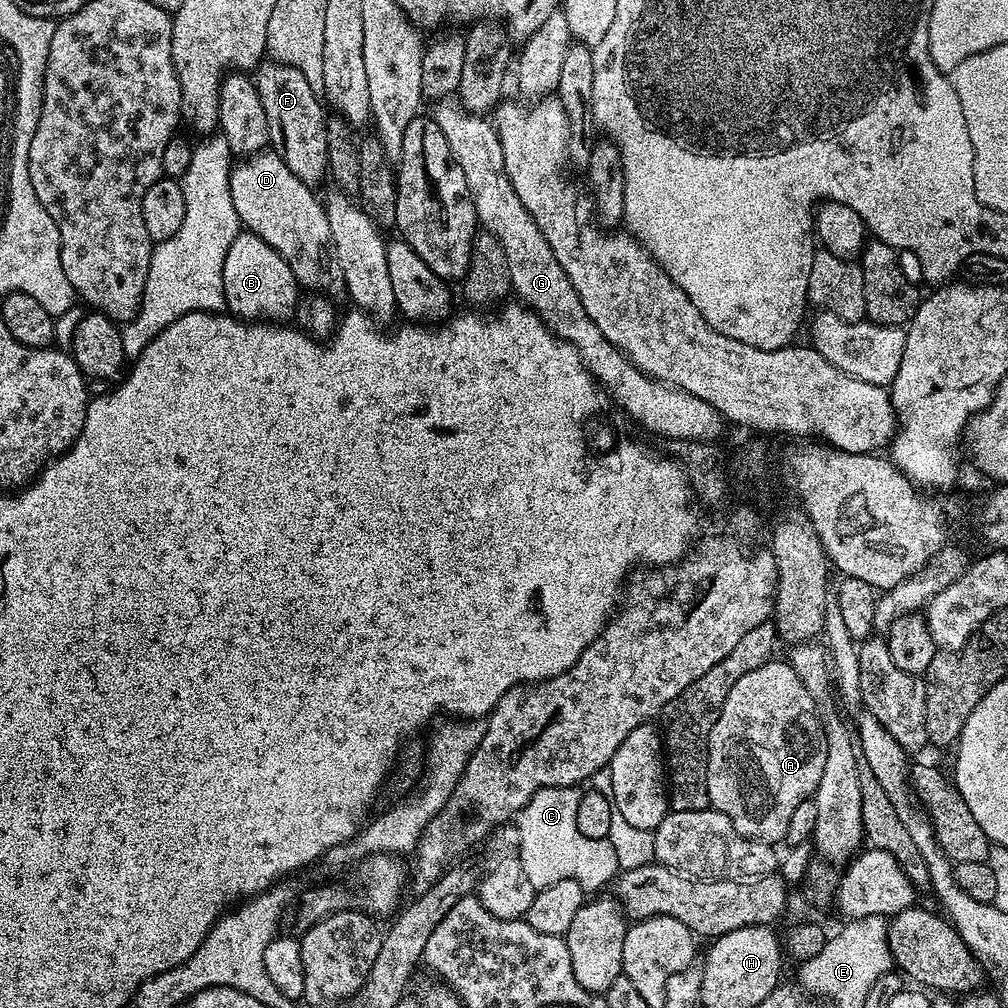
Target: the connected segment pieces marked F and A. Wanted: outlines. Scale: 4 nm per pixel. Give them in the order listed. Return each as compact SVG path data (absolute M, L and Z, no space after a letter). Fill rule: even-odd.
M266 60L254 74L256 89L266 113L269 145L277 156L283 158L299 180L311 188L318 187L323 176L327 175L327 130L326 111L300 69L280 62Z
M779 658L767 660L758 666L758 670L750 670L750 674L742 674L742 678L734 682L714 722L714 730L710 730L706 770L708 803L730 818L738 834L751 840L783 841L794 806L813 799L822 776L824 756L824 729L816 715L816 703L810 698L806 686L802 686L794 674L791 663L784 661L783 664ZM776 803L781 804L780 809L776 809Z

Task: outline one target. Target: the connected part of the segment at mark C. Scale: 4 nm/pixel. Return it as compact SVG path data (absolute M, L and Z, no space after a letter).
M579 787L543 788L532 795L530 802L526 802L526 806L515 817L521 870L536 890L554 882L573 880L583 886L585 893L596 894L603 889L600 888L603 884L611 885L621 871L608 839L595 840L578 834L576 815L581 795Z

